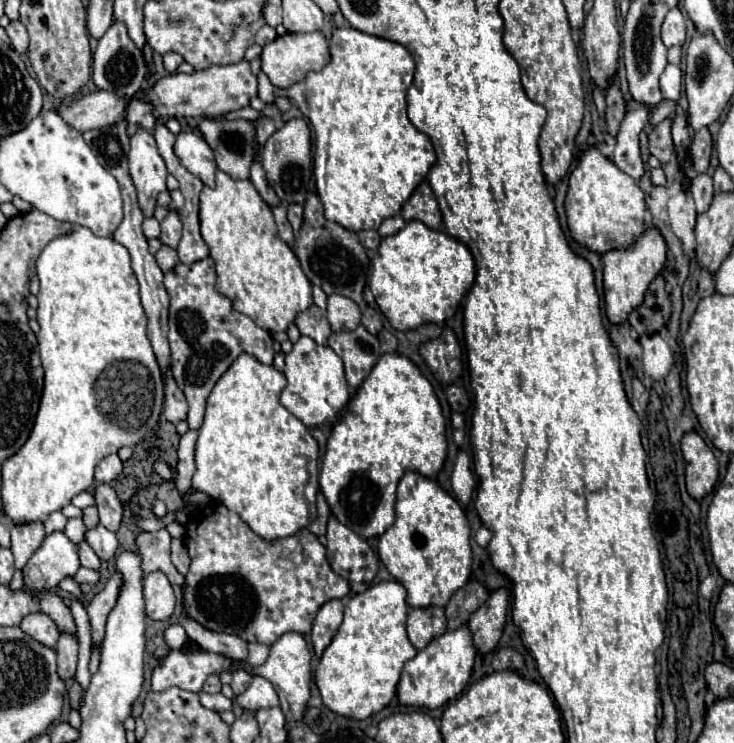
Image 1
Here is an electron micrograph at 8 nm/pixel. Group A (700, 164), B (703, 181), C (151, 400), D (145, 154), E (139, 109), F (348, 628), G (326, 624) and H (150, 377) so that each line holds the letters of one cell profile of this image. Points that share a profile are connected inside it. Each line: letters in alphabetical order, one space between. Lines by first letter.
A
B
C H
D
E
F
G

